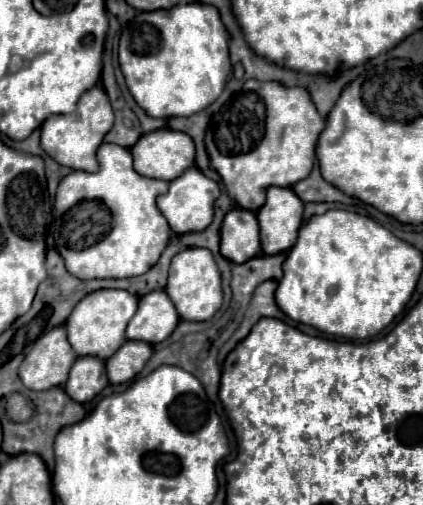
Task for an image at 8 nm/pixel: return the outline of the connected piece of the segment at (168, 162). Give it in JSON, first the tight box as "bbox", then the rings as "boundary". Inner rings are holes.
{"bbox":[133,129,195,181],"boundary":[[[159,129],[153,133],[143,135],[133,147],[133,167],[139,175],[151,177],[151,179],[163,179],[163,181],[173,181],[177,179],[187,167],[195,165],[195,145],[193,139],[187,133],[173,131],[173,129]]]}

